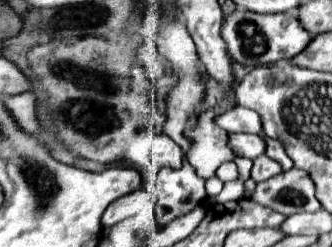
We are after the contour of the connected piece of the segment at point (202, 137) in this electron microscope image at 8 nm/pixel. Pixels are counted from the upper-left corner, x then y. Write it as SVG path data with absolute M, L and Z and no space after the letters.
M228 98L220 102L216 110L202 112L198 128L186 132L194 140L194 146L190 150L190 164L198 172L198 176L206 180L214 176L220 164L234 160L234 152L230 152L230 148L226 146L228 132L222 132L222 128L214 124L214 116L226 112L230 106L234 106L234 100Z

